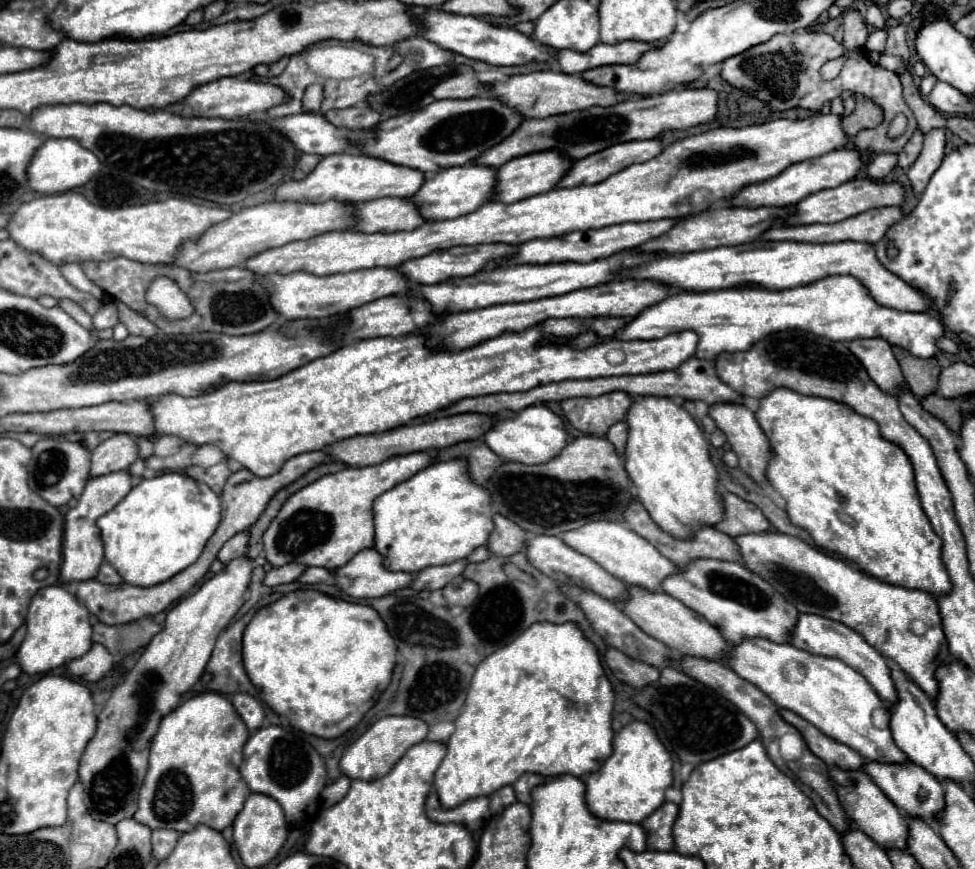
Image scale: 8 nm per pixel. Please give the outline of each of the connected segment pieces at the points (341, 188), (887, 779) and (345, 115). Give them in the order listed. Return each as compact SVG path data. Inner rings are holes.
M338 153L324 157L306 179L282 183L276 189L276 199L310 201L310 203L340 199L340 201L364 203L378 197L412 197L422 187L422 181L426 181L426 175L418 173L418 169L394 165L390 161L384 161L380 157L370 157L364 153Z
M866 761L862 769L872 777L872 781L888 795L888 799L902 809L906 815L912 817L922 817L922 819L932 819L944 809L944 787L942 783L930 775L926 769L912 761L904 763L878 763L878 761Z
M358 105L350 109L338 109L338 111L328 111L324 113L326 119L330 119L336 127L344 129L374 129L378 121L382 121L382 113L370 109L368 105Z

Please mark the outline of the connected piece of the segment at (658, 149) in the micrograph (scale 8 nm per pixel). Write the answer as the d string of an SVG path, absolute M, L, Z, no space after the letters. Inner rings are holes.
M660 139L646 141L626 141L612 145L610 149L602 149L602 153L594 153L584 157L582 161L574 161L572 169L558 183L558 187L574 187L574 185L596 185L606 177L638 163L650 161L658 153L662 153L664 143Z

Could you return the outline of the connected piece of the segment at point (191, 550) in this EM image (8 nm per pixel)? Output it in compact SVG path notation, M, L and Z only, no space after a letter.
M160 473L152 479L142 479L132 491L106 515L98 519L104 541L106 561L130 585L152 587L168 581L176 573L190 567L202 553L206 541L212 537L220 523L220 497L206 485L184 473Z

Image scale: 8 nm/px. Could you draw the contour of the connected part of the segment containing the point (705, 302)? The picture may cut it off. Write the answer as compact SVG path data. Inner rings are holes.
M830 275L812 285L772 291L764 287L734 287L734 289L720 289L720 291L704 291L704 293L674 293L672 297L644 309L636 319L632 319L622 331L618 331L620 339L660 339L670 333L678 333L682 329L692 329L700 335L698 343L698 357L700 359L714 359L722 351L746 351L758 339L774 331L786 329L804 329L818 337L828 337L832 341L852 341L862 337L882 337L890 345L898 345L910 351L916 357L934 357L938 353L938 339L944 337L944 325L940 319L928 313L906 313L896 311L884 305L878 305L870 291L850 275Z

